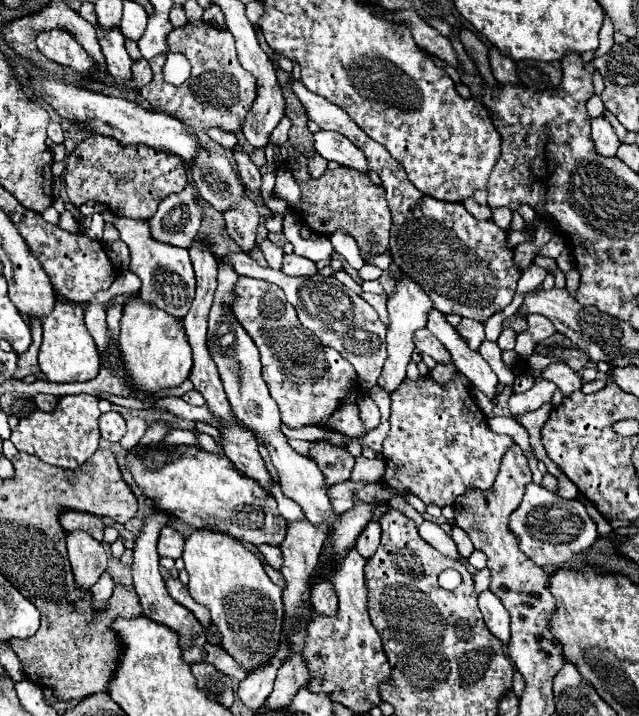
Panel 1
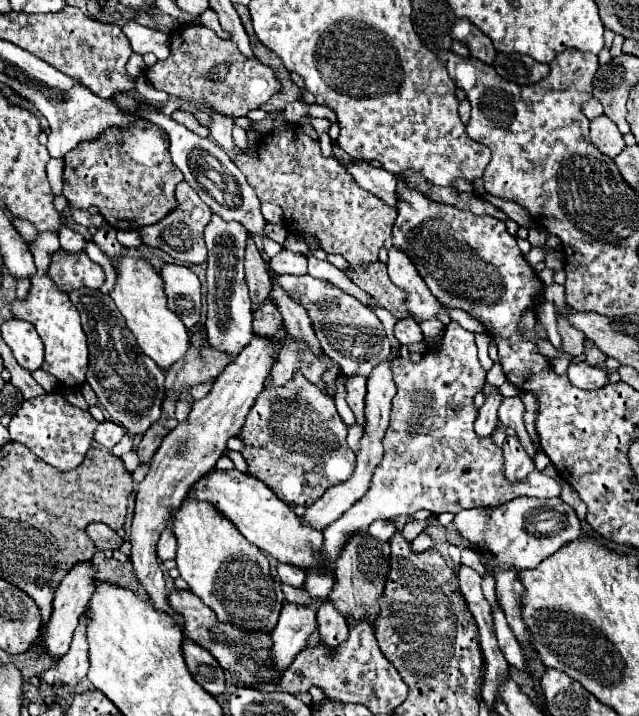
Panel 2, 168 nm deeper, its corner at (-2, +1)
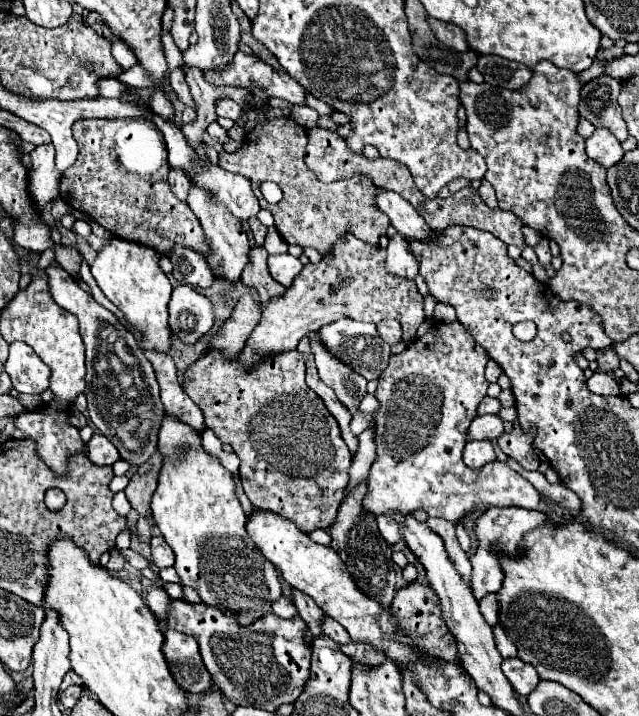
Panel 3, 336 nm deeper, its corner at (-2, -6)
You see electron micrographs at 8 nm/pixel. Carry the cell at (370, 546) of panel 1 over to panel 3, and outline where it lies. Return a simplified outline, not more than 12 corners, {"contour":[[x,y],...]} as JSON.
{"contour":[[391,515],[377,517],[381,537],[389,545],[401,539],[401,525]]}

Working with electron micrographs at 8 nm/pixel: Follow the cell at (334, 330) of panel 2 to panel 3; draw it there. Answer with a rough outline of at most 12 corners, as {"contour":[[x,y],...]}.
{"contour":[[349,317],[317,329],[317,337],[367,381],[387,367],[391,347],[373,323]]}

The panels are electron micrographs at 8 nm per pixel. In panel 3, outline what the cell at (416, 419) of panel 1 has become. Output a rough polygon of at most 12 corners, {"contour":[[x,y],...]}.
{"contour":[[459,321],[391,355],[363,509],[541,505],[463,463],[489,355]]}

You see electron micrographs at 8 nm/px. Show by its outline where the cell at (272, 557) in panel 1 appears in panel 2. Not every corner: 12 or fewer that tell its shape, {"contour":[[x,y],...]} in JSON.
{"contour":[[279,564],[283,584],[303,588],[305,572],[297,566]]}

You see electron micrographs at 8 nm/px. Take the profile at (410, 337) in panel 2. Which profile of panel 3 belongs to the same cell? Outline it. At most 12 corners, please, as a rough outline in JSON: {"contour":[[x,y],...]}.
{"contour":[[395,319],[377,323],[379,337],[397,345],[401,341],[401,325]]}

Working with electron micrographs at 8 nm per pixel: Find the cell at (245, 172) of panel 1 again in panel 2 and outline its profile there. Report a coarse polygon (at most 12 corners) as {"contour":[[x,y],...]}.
{"contour":[[211,108],[211,136],[227,152],[235,152],[233,119]]}

